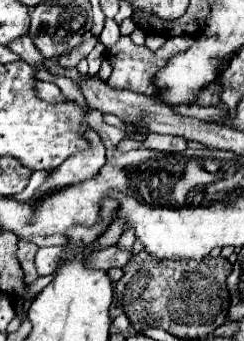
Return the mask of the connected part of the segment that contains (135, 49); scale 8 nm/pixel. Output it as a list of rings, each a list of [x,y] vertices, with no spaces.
[[[188,34],[167,37],[165,44],[163,44],[159,50],[153,52],[153,50],[149,50],[147,46],[135,46],[129,36],[121,36],[117,44],[113,44],[111,48],[105,50],[105,58],[107,58],[107,62],[113,66],[113,72],[111,72],[111,78],[107,80],[107,84],[113,86],[113,88],[131,90],[131,92],[139,92],[139,94],[151,96],[151,94],[153,94],[151,78],[157,74],[157,70],[161,70],[161,66],[165,66],[165,62],[167,62],[173,54],[188,50],[195,40],[196,38]]]

